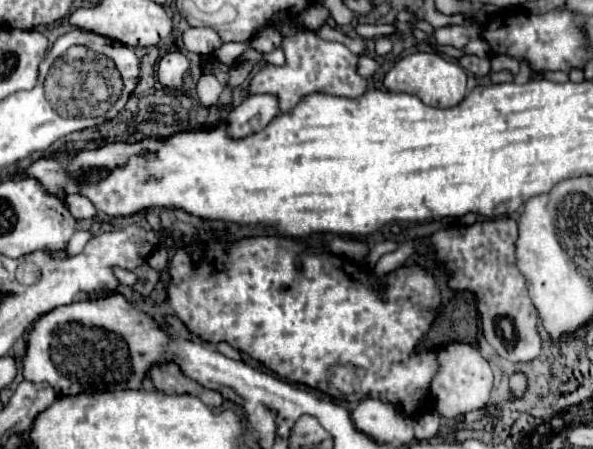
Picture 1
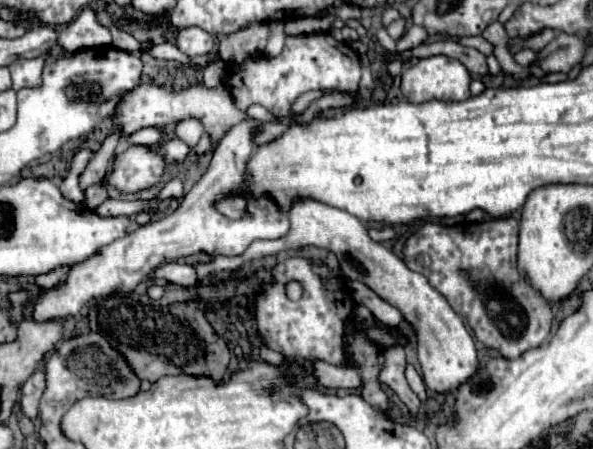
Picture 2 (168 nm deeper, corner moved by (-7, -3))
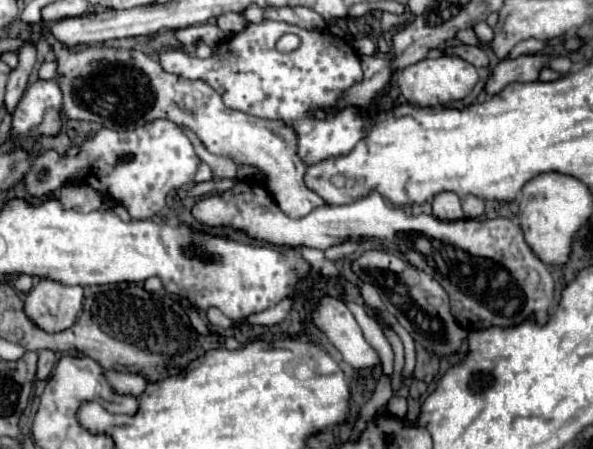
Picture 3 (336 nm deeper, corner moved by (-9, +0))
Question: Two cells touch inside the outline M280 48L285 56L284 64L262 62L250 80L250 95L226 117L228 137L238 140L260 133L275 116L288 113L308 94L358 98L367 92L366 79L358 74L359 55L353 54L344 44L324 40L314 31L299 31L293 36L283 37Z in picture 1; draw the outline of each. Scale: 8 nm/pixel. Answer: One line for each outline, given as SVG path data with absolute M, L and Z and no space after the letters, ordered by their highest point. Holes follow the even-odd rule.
M299 31L293 36L283 37L280 48L285 56L284 64L281 66L262 62L250 80L248 94L269 94L277 99L279 113L285 114L296 106L304 96L313 93L330 94L344 98L358 98L367 92L367 82L358 74L359 55L353 54L347 46L338 41L329 41L320 38L314 31Z
M269 94L246 96L225 119L228 137L235 140L260 133L279 115L277 99Z

